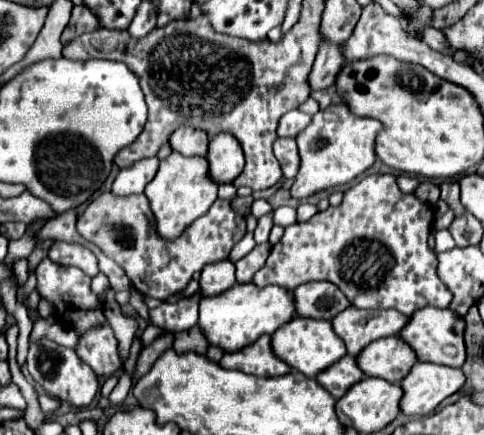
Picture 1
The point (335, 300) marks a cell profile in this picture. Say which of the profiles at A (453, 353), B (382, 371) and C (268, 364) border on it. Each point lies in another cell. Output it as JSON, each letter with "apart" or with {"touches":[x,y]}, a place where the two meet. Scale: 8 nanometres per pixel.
{"A":"apart","B":"apart","C":"apart"}

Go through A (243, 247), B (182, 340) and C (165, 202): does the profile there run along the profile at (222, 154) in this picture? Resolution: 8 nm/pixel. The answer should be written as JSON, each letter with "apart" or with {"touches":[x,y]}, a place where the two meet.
{"A":"apart","B":"apart","C":{"touches":[209,171]}}

